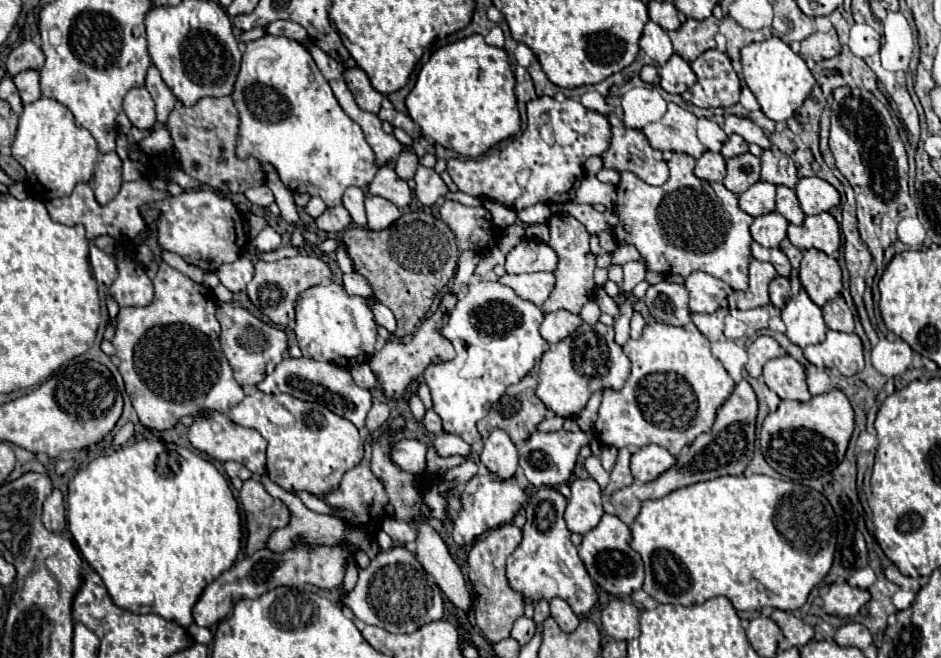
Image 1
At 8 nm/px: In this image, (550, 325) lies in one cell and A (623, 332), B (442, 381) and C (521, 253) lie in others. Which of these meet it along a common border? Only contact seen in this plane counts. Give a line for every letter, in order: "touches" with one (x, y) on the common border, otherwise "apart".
A: apart
B: touches (541, 334)
C: apart

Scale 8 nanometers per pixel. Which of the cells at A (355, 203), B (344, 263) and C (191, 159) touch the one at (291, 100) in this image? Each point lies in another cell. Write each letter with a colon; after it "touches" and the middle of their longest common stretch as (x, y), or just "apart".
A: touches (350, 186)
B: apart
C: touches (239, 133)

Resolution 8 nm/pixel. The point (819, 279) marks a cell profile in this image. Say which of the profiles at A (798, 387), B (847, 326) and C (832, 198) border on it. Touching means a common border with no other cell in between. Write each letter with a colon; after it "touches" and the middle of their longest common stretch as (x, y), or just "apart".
A: apart
B: touches (830, 299)
C: apart

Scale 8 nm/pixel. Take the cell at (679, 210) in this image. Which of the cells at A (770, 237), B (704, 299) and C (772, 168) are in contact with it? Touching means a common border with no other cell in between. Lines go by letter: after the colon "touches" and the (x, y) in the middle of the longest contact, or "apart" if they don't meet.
A: touches (749, 230)
B: touches (713, 276)
C: apart

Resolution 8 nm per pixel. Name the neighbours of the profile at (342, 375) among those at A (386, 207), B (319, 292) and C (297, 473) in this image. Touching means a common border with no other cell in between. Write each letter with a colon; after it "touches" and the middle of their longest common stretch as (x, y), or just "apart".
A: apart
B: touches (326, 361)
C: touches (313, 402)

